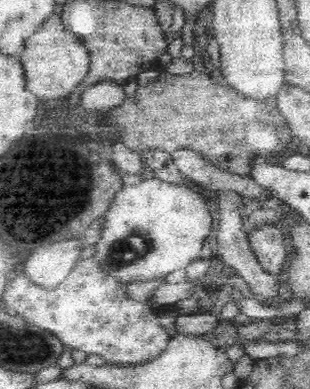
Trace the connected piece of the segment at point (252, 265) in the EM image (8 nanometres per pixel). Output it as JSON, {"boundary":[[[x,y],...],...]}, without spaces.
{"boundary":[[[221,191],[220,196],[216,199],[220,205],[219,213],[221,214],[216,237],[220,259],[236,269],[238,275],[241,275],[243,279],[247,281],[253,293],[257,293],[257,296],[269,297],[269,294],[274,294],[274,279],[271,273],[266,272],[262,268],[262,265],[258,262],[248,244],[247,233],[241,230],[242,226],[238,209],[243,205],[243,203],[241,203],[242,198],[245,197],[241,197],[234,192],[224,193]]]}

